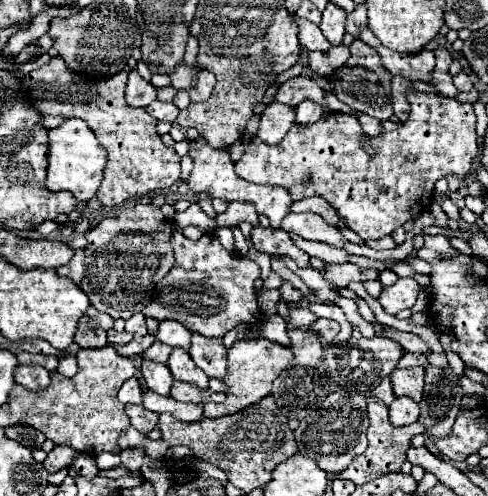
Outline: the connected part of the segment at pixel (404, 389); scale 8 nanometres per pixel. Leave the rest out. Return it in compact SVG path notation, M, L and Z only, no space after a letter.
M413 367L413 369L395 369L391 373L393 381L393 391L397 397L405 395L411 397L413 401L421 401L423 397L423 381L425 381L425 369L423 367Z

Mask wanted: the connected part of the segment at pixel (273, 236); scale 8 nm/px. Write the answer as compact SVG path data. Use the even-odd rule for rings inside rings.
M261 225L253 227L251 233L251 241L253 247L259 253L267 253L267 255L289 255L299 267L309 267L309 255L305 251L301 251L295 241L291 239L291 235L283 229L263 229Z

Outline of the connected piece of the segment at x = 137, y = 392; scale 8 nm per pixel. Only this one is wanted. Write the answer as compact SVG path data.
M135 377L127 379L121 389L119 389L119 401L125 405L125 403L141 403L143 401L143 393L141 393L141 387L139 387L139 381Z

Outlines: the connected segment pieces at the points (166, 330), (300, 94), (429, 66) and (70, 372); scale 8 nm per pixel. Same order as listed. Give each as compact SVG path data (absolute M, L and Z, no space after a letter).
M163 321L159 325L159 331L155 335L161 343L171 345L171 347L183 347L183 349L191 349L191 331L185 329L181 323L177 321Z
M303 75L285 81L285 83L279 87L275 99L277 99L279 103L291 105L291 107L297 107L303 99L313 99L313 101L321 103L323 109L327 109L327 103L325 103L325 99L323 99L323 89L321 89L313 79L303 77Z
M361 27L359 31L359 37L377 49L377 53L381 55L381 61L385 65L385 69L391 73L391 75L401 75L409 81L427 81L431 77L431 71L433 71L433 65L435 65L435 57L433 57L433 51L429 49L421 49L417 53L395 53L387 47L383 47L377 37L373 37L373 33L369 31L369 27Z
M75 355L61 357L57 371L59 371L61 375L65 375L65 377L73 377L73 375L77 373L77 359L75 359Z

